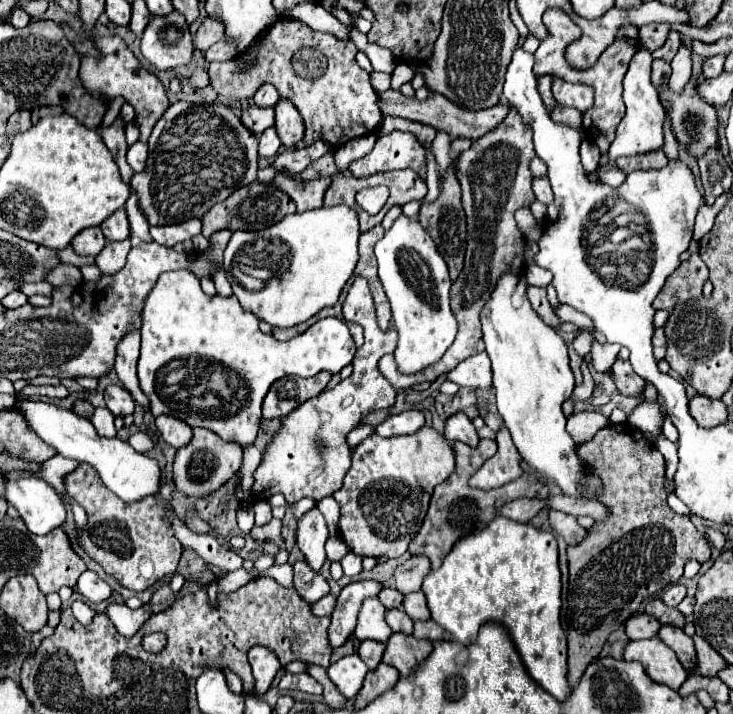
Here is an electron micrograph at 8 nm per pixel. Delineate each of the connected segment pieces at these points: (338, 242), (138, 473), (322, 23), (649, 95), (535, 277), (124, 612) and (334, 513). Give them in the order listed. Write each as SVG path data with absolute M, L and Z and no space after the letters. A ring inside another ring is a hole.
M331 206L309 210L303 214L291 214L267 230L235 232L224 250L224 261L233 261L231 272L229 262L225 264L227 278L233 288L233 294L245 310L253 312L259 320L267 322L269 326L291 328L301 322L307 322L319 310L335 306L345 282L351 278L355 264L359 260L357 240L359 220L357 212L349 206ZM239 264L253 270L269 270L269 284L265 284L259 292L247 292L233 278L233 266Z
M27 400L27 402L17 402L17 408L23 412L29 426L35 428L35 434L43 442L53 446L65 458L91 464L101 476L103 484L111 488L123 502L139 502L141 498L153 496L159 492L161 470L159 470L157 460L149 458L147 454L139 454L131 450L131 446L127 446L127 442L119 438L101 438L87 418L71 410L63 410L49 402Z
M315 2L295 4L283 16L289 16L289 18L299 20L299 22L305 22L307 26L311 26L311 30L327 30L327 32L333 32L333 34L337 32L339 38L349 38L347 24L341 24L335 16L331 16L323 6L319 6Z
M639 50L625 74L623 80L623 102L627 106L627 114L623 116L621 124L617 126L617 138L609 148L611 162L619 156L637 156L651 150L659 150L663 146L663 122L665 122L665 110L657 98L657 90L651 84L651 52Z
M537 264L527 266L525 276L527 276L527 282L529 282L531 286L541 286L541 288L545 288L545 286L551 284L551 272L545 270L545 268L539 268Z
M170 598L161 602L161 604L150 605L144 604L141 608L131 610L129 606L125 604L111 604L105 614L113 620L117 632L125 638L131 638L139 626L145 622L152 614L161 612L161 610L169 610L173 603L176 601L176 598Z
M323 498L323 500L319 500L317 502L317 508L319 508L319 512L325 516L325 520L327 520L327 526L331 528L331 536L337 536L335 534L335 526L337 526L337 522L339 522L339 504L335 502L335 498Z

